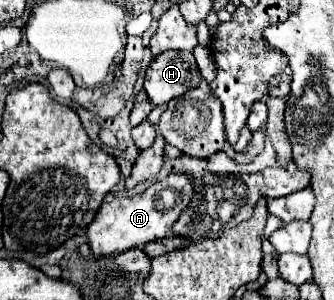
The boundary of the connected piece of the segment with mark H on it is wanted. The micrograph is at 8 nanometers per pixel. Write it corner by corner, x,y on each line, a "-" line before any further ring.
192,52
160,54
152,60
144,76
144,92
152,106
162,106
202,82

